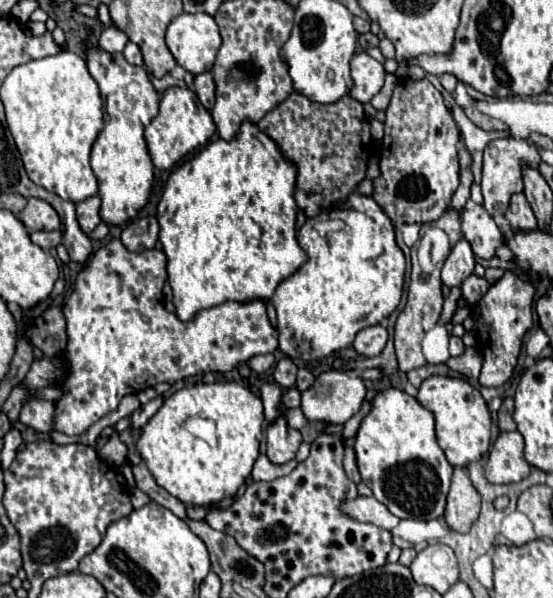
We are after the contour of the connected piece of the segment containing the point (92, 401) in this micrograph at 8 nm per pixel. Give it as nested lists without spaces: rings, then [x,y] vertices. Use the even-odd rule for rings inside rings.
[[[118,239],[98,249],[76,279],[76,287],[64,305],[66,317],[66,377],[60,381],[62,397],[56,401],[54,429],[66,435],[82,435],[98,419],[118,409],[124,395],[138,393],[156,383],[182,381],[186,377],[208,372],[226,373],[240,363],[248,363],[254,355],[274,353],[278,349],[278,333],[268,319],[266,301],[252,299],[248,303],[226,301],[218,307],[200,311],[194,321],[182,323],[162,305],[162,285],[166,281],[166,257],[158,249],[130,253]]]

